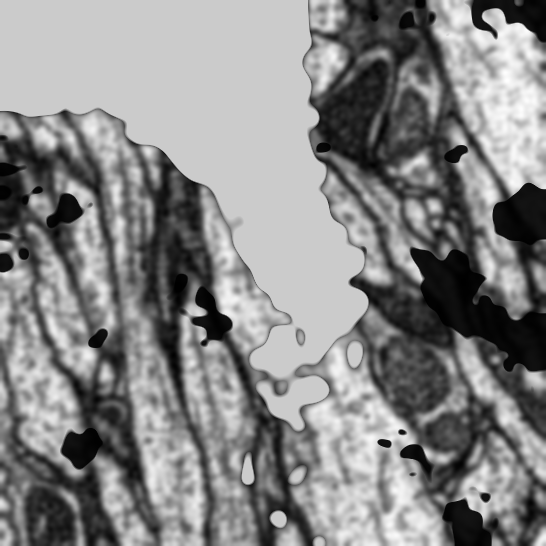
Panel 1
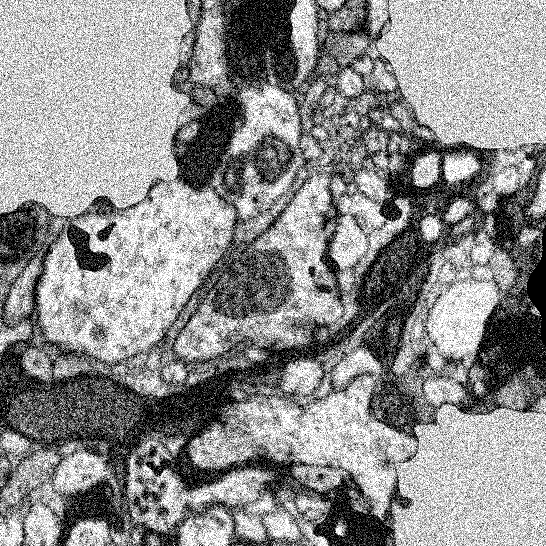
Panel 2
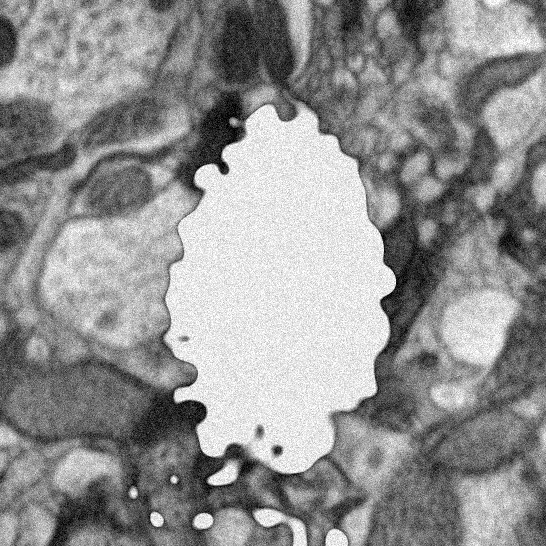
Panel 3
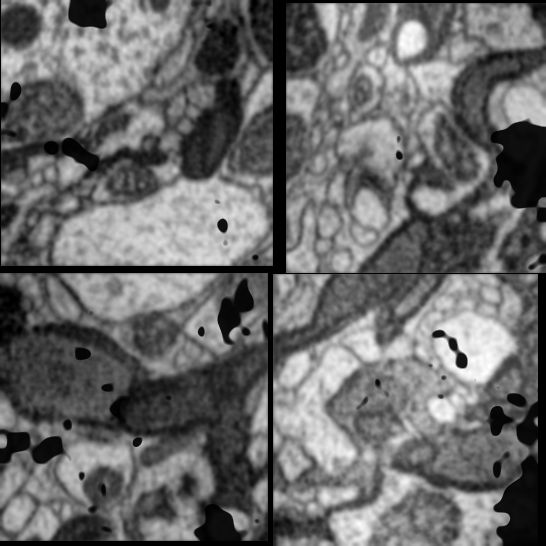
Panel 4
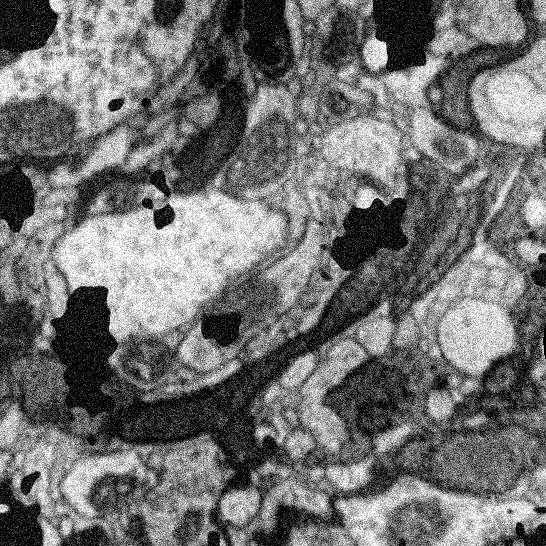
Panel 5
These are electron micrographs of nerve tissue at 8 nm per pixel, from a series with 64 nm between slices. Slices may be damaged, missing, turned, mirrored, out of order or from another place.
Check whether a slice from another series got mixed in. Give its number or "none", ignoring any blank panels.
1

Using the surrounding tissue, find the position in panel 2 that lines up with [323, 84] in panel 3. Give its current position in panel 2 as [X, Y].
[331, 88]

